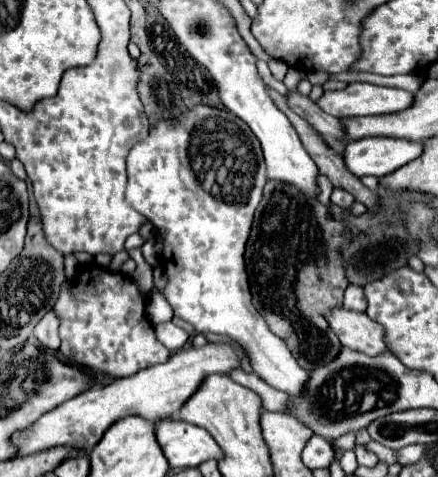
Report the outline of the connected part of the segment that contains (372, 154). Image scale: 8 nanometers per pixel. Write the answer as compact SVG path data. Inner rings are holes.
M367 137L345 145L343 161L355 177L383 177L419 157L421 143L411 143L393 137Z

